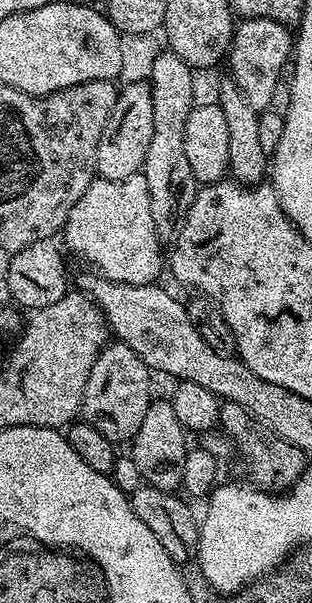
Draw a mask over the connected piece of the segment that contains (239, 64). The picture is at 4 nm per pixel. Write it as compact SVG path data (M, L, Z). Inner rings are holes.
M245 18L234 27L227 57L228 75L239 86L239 90L243 90L243 98L247 98L258 114L268 109L275 82L279 79L279 70L290 63L294 51L294 33L271 18Z

